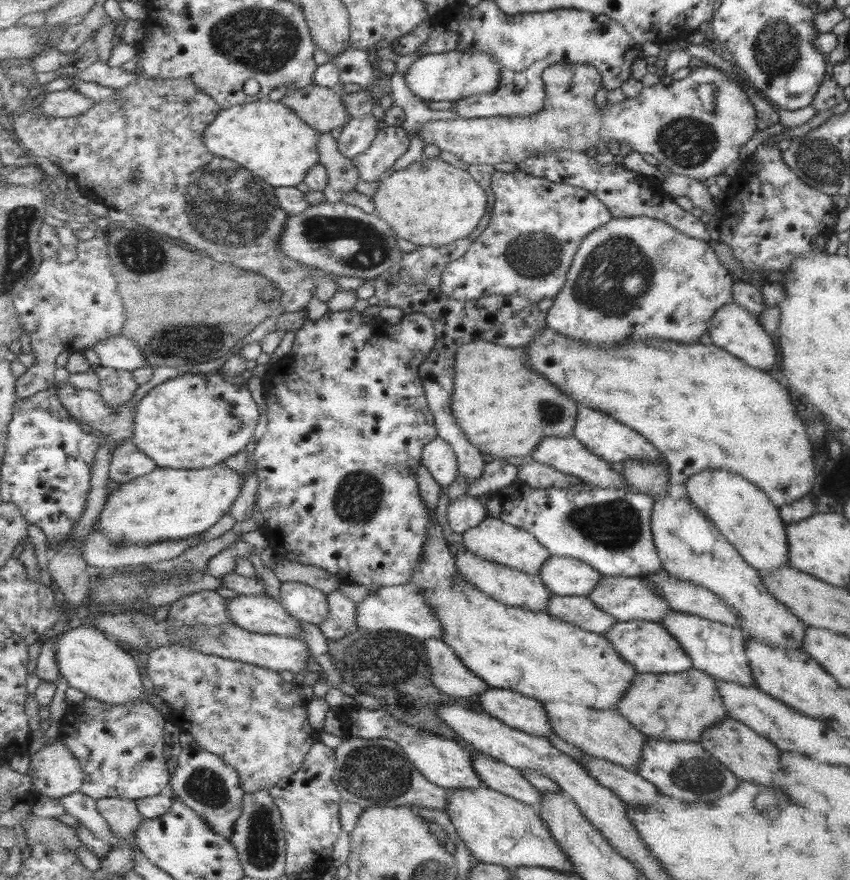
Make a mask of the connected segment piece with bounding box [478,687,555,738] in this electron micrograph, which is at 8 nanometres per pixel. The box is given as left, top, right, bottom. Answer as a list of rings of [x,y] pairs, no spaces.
[[[490,687],[478,696],[481,708],[487,714],[509,726],[545,738],[555,734],[549,711],[539,699],[497,687]]]

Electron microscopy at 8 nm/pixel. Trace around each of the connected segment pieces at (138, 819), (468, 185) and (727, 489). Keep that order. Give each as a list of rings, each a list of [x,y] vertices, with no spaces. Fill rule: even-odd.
[[[101,798],[97,799],[97,803],[99,812],[109,822],[117,838],[133,838],[135,830],[147,819],[139,811],[135,799]]]
[[[422,157],[405,169],[394,171],[379,182],[373,199],[375,214],[416,246],[440,247],[467,238],[487,214],[489,194],[467,169],[453,166],[439,157]]]
[[[703,470],[685,484],[690,501],[715,524],[723,538],[751,567],[765,573],[788,566],[786,524],[780,520],[778,509],[754,483],[727,470]]]

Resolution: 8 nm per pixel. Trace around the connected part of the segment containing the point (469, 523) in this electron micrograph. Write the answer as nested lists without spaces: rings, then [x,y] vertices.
[[[467,495],[455,501],[451,500],[447,508],[450,529],[462,535],[470,528],[476,528],[482,524],[488,516],[488,510],[479,502],[479,498]]]

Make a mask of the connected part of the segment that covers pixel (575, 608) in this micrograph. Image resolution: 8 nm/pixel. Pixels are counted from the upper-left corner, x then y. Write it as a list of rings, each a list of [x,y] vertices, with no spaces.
[[[555,594],[549,602],[547,613],[598,634],[609,633],[619,622],[615,616],[598,607],[589,596]]]

